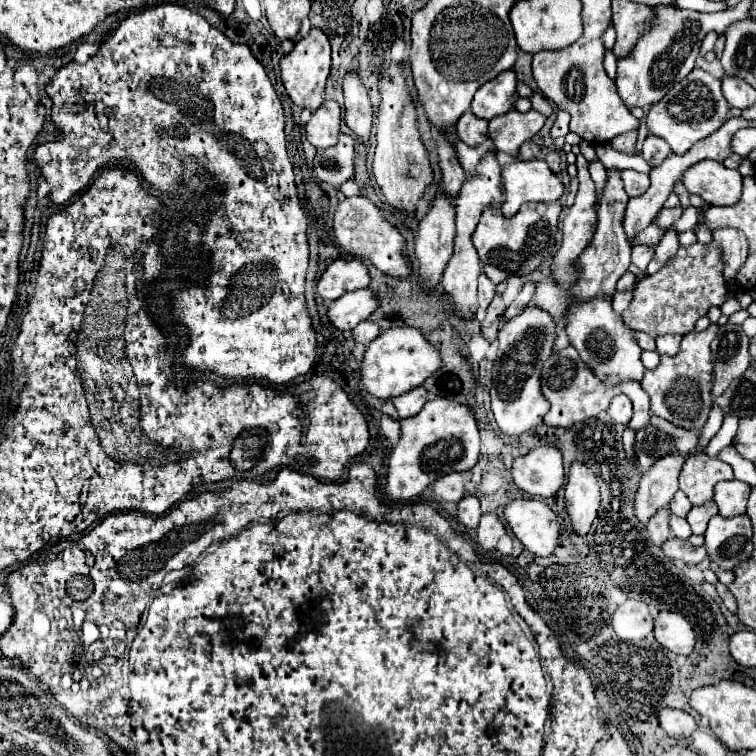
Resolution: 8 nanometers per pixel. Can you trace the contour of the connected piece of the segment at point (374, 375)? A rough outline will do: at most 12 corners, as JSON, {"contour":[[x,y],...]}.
{"contour":[[391,328],[367,346],[361,384],[389,400],[439,366],[417,328]]}

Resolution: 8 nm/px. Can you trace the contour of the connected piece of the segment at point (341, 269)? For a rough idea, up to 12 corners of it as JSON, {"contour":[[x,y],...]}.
{"contour":[[337,258],[317,282],[325,304],[369,284],[367,266]]}

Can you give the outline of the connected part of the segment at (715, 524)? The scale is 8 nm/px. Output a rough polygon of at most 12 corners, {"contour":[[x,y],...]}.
{"contour":[[713,516],[705,548],[733,572],[753,552],[749,518]]}

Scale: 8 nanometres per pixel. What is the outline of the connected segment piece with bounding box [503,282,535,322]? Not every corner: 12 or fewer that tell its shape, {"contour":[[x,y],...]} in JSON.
{"contour":[[527,282],[513,304],[507,306],[503,322],[519,316],[531,302],[535,284]]}

